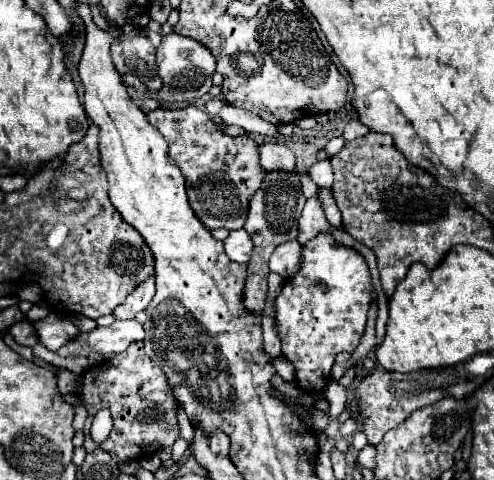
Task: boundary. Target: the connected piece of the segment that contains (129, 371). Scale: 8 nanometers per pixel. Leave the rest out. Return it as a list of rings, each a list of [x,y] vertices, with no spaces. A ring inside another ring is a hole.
[[[133,342],[129,350],[115,354],[105,360],[101,366],[95,366],[83,376],[81,398],[85,402],[87,420],[85,420],[85,450],[95,452],[97,444],[89,436],[89,428],[93,416],[101,408],[109,408],[113,416],[111,436],[99,446],[105,452],[117,454],[121,460],[141,459],[151,456],[159,448],[173,446],[179,438],[179,422],[177,422],[177,400],[171,392],[169,380],[165,372],[145,354],[143,342]]]

